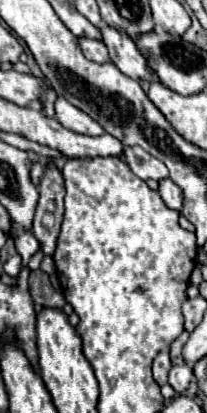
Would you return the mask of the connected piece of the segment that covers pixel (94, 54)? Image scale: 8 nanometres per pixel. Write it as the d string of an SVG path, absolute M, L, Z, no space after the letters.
M78 37L78 43L80 43L80 49L82 49L86 59L96 61L96 63L106 63L110 59L108 49L102 41L94 41L94 39L88 39L88 37Z

